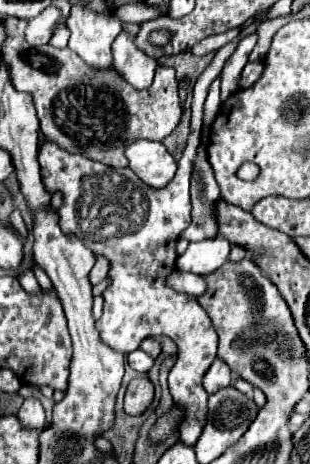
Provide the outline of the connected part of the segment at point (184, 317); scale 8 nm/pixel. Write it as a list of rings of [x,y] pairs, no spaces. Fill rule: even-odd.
[[[259,23],[245,27],[230,43],[219,49],[210,65],[203,71],[194,85],[191,104],[191,136],[187,148],[179,160],[175,178],[167,188],[147,188],[131,168],[111,168],[101,162],[89,160],[81,154],[71,154],[53,142],[45,142],[39,150],[39,166],[45,190],[55,194],[61,192],[63,204],[57,208],[59,226],[65,234],[73,234],[93,254],[109,260],[107,278],[111,284],[103,292],[105,310],[97,320],[101,340],[121,354],[129,354],[139,348],[147,336],[169,336],[179,352],[177,362],[169,372],[169,390],[183,410],[179,424],[179,438],[187,446],[193,446],[203,432],[207,414],[207,392],[201,384],[205,372],[217,356],[217,332],[197,304],[195,296],[177,292],[167,286],[167,276],[177,270],[177,240],[179,234],[189,226],[191,204],[189,204],[189,182],[193,172],[193,160],[199,146],[201,112],[204,109],[209,86],[219,76],[225,61],[232,55],[239,41],[256,32]]]

